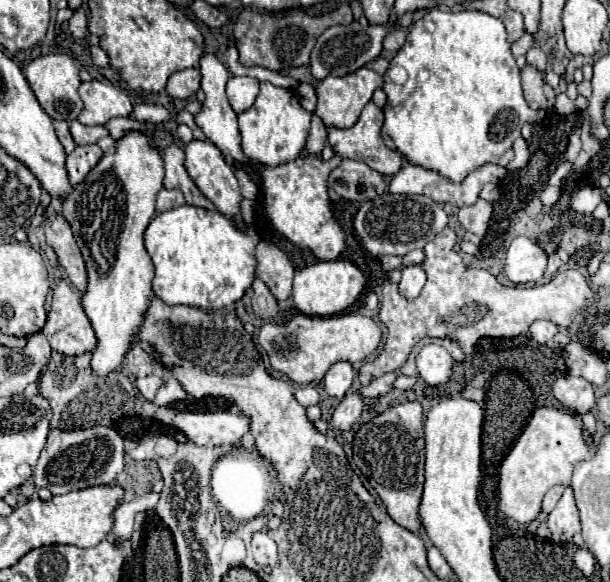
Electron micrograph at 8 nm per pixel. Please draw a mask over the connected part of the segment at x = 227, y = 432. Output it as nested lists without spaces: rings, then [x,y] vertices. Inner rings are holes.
[[[235,410],[177,412],[171,424],[197,446],[235,444],[249,430],[247,416]]]

